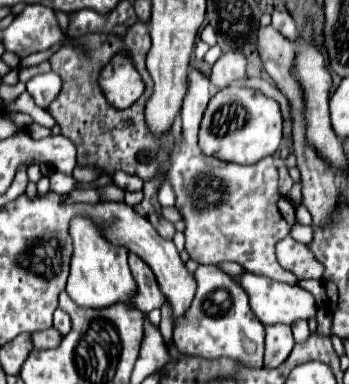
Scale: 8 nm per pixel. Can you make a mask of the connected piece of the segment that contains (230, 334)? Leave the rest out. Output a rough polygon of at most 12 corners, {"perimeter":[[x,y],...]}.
{"perimeter":[[195,270],[179,352],[263,366],[265,326],[235,280]]}

